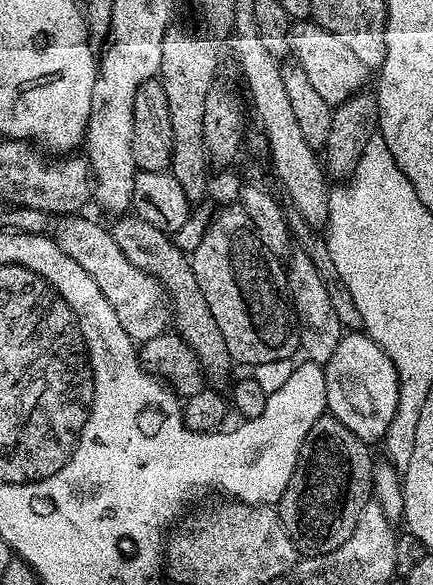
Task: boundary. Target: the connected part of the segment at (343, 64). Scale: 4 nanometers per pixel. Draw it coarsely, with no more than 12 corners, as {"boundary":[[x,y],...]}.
{"boundary":[[291,24],[296,64],[331,107],[367,88],[368,67],[340,35]]}

